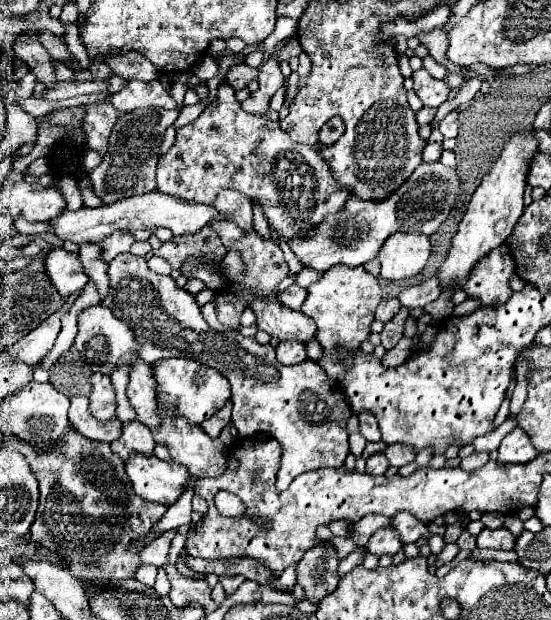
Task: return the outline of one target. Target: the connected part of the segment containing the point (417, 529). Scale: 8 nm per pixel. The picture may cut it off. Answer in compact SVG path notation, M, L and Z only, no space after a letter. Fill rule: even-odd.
M407 511L395 515L395 519L391 519L391 521L393 521L393 527L401 533L403 543L415 543L421 537L427 537L427 539L431 537L427 525L421 523L419 519L415 519L413 515L407 515Z

